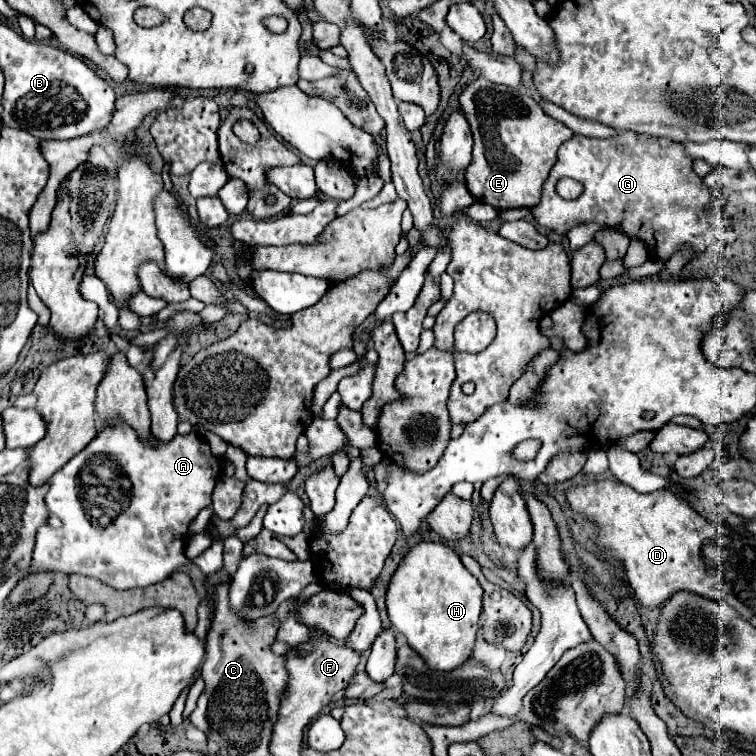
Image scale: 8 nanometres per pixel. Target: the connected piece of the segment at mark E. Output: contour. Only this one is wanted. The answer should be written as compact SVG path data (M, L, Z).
M477 78L459 96L459 104L473 130L473 158L465 170L471 196L497 210L533 208L541 202L543 184L555 166L559 144L575 136L563 122L545 114L527 94Z

